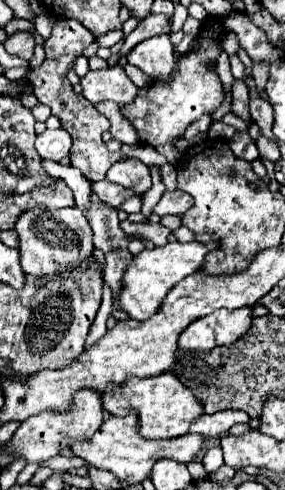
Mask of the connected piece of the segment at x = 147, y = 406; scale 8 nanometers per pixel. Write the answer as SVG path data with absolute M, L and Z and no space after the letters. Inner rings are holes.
M163 373L159 377L143 379L138 377L127 378L123 385L107 386L107 391L103 393L103 409L109 411L111 415L125 415L125 407L135 407L139 413L139 433L145 439L171 439L171 437L181 437L189 433L189 425L203 415L203 405L191 395L191 389L179 381L173 373ZM117 393L117 395L115 395ZM123 397L129 399L123 399Z

